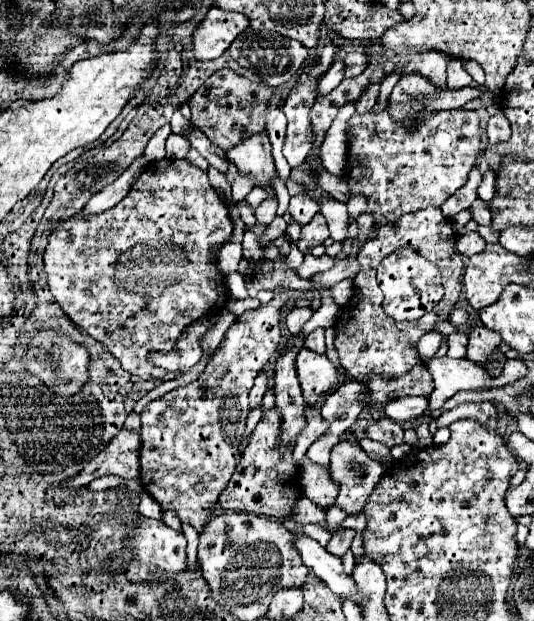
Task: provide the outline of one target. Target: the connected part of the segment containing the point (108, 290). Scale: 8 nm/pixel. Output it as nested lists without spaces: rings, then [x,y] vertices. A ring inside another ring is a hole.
[[[163,158],[151,162],[141,172],[129,194],[117,206],[109,208],[103,214],[75,214],[69,220],[61,222],[61,226],[49,236],[49,246],[45,250],[45,274],[49,278],[51,294],[55,296],[63,312],[73,320],[73,324],[105,344],[127,372],[139,374],[145,380],[163,380],[165,370],[149,364],[145,354],[151,350],[167,352],[169,344],[179,338],[179,332],[187,324],[223,308],[223,304],[227,302],[227,288],[225,276],[217,266],[215,250],[221,248],[221,244],[225,244],[229,236],[231,218],[229,214],[225,214],[223,200],[217,196],[213,186],[209,186],[207,172],[199,170],[187,160]],[[133,246],[145,246],[145,250],[165,250],[165,246],[169,246],[169,250],[185,250],[185,278],[169,282],[169,286],[165,286],[165,290],[161,290],[157,298],[121,290],[121,286],[117,286],[117,258],[121,258],[125,250],[133,250]]]

